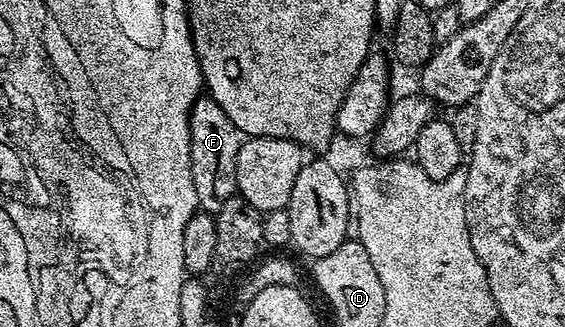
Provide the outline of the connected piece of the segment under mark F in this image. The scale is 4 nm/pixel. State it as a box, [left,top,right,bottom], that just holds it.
[189,96,243,216]

